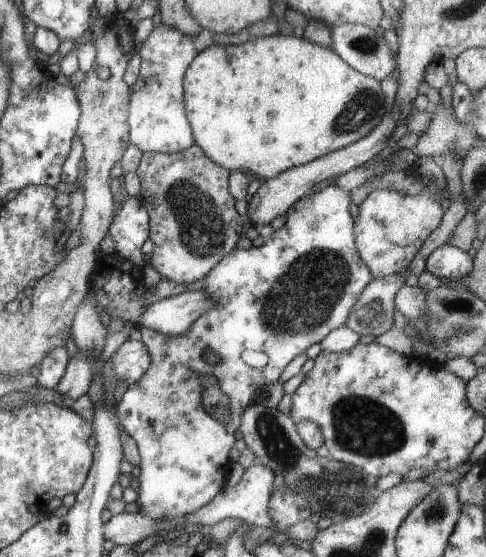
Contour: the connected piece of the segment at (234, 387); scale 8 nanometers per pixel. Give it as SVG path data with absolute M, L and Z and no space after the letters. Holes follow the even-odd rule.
M334 182L325 186L316 193L307 194L295 200L285 212L284 217L276 224L276 230L273 230L268 238L263 240L260 247L249 247L248 249L238 249L234 247L226 256L222 257L206 276L202 277L202 288L206 290L208 296L212 296L218 304L210 306L206 314L199 316L190 326L188 330L184 330L184 334L176 334L174 338L169 339L162 332L139 327L140 342L148 349L150 357L150 366L148 372L140 376L140 380L132 386L128 386L122 398L116 403L114 410L115 416L120 423L122 430L134 440L138 454L140 456L139 464L139 480L137 499L134 501L138 506L138 513L146 514L153 519L159 518L176 518L190 514L205 504L208 504L218 492L224 488L224 478L228 467L232 463L228 458L228 451L233 446L234 432L240 426L240 415L246 406L252 400L252 396L256 394L258 388L272 384L278 380L278 376L282 374L282 370L294 356L302 354L308 346L312 346L315 342L320 342L328 332L343 325L348 318L348 312L352 308L352 304L356 302L356 298L360 296L360 292L364 290L364 286L373 278L369 268L361 261L360 255L356 252L354 246L354 233L352 216L349 213L350 194L344 188L338 188ZM206 352L212 352L218 356L216 364L208 364L204 359ZM204 376L212 376L212 382L207 389L201 393L201 380Z

